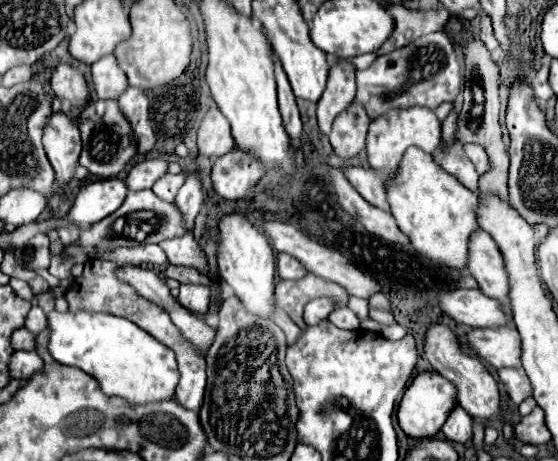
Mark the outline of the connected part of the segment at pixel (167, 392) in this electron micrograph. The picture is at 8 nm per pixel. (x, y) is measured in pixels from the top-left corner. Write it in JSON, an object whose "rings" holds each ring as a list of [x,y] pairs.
{"rings":[[[66,311],[48,313],[50,355],[70,367],[78,367],[92,375],[106,395],[124,397],[128,403],[154,403],[172,399],[178,383],[178,367],[174,351],[158,343],[152,335],[144,333],[138,325],[112,313],[94,311]]]}

